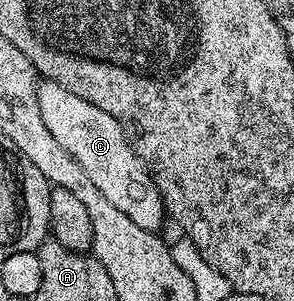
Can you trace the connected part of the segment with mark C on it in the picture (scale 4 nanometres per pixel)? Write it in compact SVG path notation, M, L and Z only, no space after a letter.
M45 79L38 84L39 115L43 115L43 123L47 123L47 131L87 171L87 179L99 187L103 199L112 203L118 211L123 211L131 223L138 227L160 230L160 225L167 221L165 204L161 192L153 182L153 177L146 169L141 158L129 143L129 138L121 130L121 124L107 111L95 107L95 103L87 103L87 99L79 99L79 95L71 95L67 87L59 87L59 83Z

